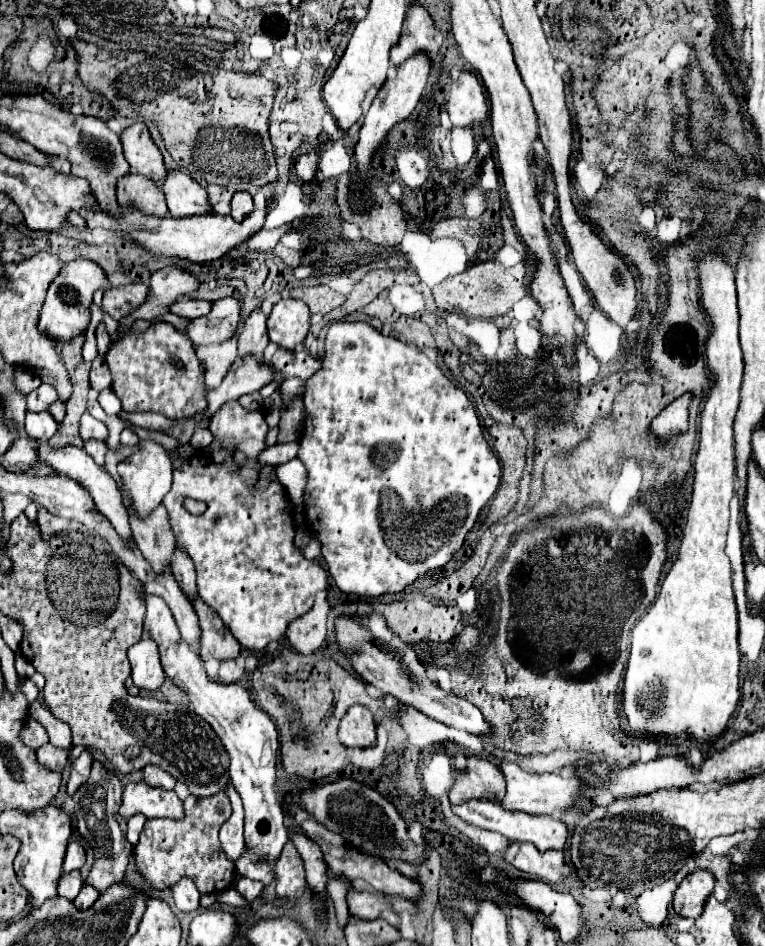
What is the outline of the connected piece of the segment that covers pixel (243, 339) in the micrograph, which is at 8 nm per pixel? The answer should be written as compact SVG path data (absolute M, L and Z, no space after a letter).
M258 306L248 318L242 330L238 330L238 354L240 356L256 356L262 360L262 352L268 346L268 330L266 330L266 316Z

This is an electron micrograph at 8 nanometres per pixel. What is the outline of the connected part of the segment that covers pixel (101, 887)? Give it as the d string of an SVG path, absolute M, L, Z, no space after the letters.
M94 760L90 778L86 780L84 788L80 788L80 792L76 792L72 798L76 802L74 816L76 816L78 832L94 850L94 858L96 858L86 878L86 884L92 884L102 894L112 884L126 880L126 868L130 858L134 856L134 846L126 840L126 820L118 814L122 802L122 784L114 774L110 774L100 762Z

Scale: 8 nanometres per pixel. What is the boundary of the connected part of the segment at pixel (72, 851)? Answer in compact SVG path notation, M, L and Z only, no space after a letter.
M68 842L66 848L66 856L64 856L64 872L72 872L82 868L82 864L86 862L86 852L78 842Z

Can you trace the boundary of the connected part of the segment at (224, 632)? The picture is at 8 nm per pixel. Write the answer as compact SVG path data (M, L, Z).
M202 600L194 602L194 610L200 618L202 628L202 642L200 642L200 654L202 658L216 658L220 662L234 660L240 656L240 642L232 636L230 628L222 622L222 618L208 608Z

